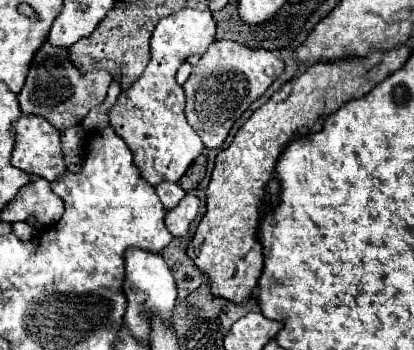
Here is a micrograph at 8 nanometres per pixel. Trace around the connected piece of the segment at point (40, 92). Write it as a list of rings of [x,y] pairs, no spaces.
[[[45,41],[31,63],[23,91],[19,93],[19,105],[25,115],[37,115],[47,119],[59,131],[79,125],[91,107],[101,105],[111,85],[111,73],[107,69],[93,69],[93,73],[81,73],[69,57],[67,47],[55,47]]]

